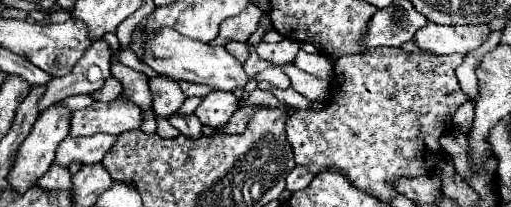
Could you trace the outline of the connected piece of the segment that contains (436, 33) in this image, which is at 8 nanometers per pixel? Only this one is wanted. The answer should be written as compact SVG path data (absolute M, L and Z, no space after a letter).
M427 23L417 29L413 41L419 49L431 51L435 55L449 53L469 53L477 49L491 31L487 25L435 25Z

